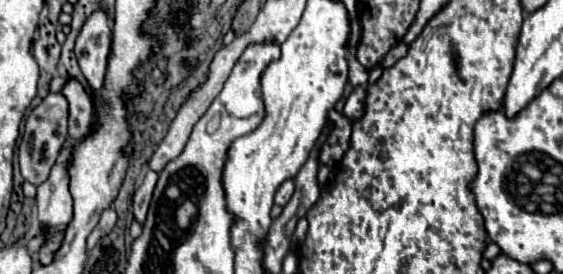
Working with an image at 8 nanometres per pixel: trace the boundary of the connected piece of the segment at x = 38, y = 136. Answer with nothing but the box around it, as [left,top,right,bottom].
[18,93,68,185]

